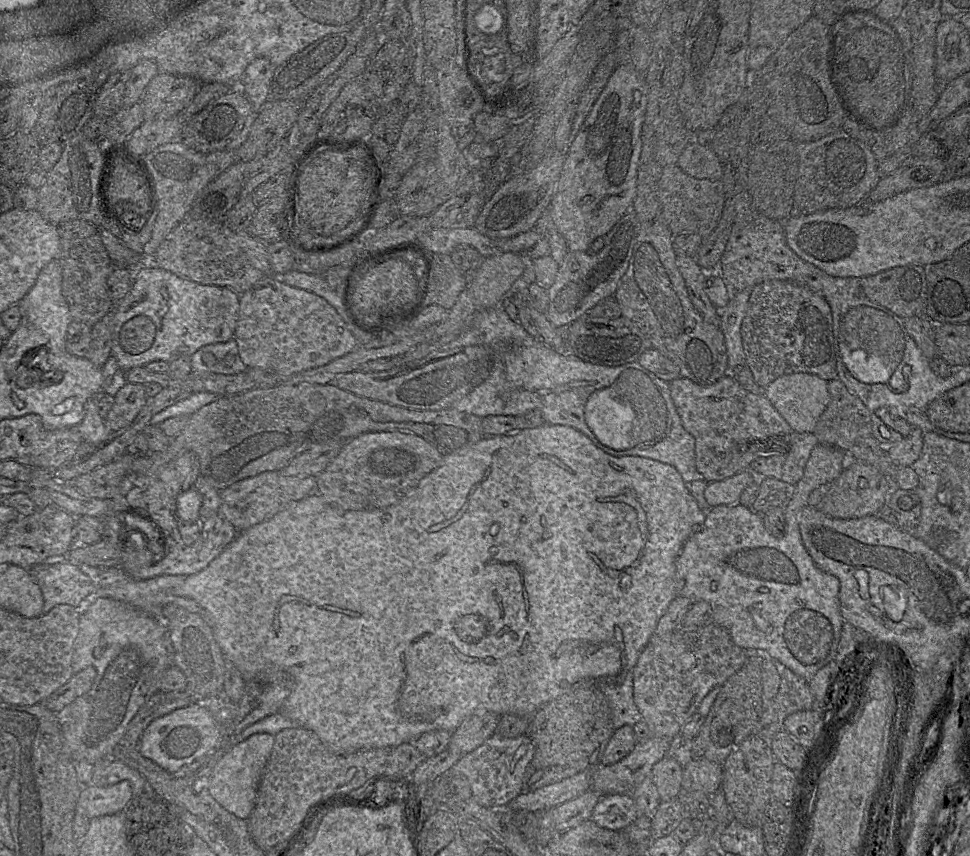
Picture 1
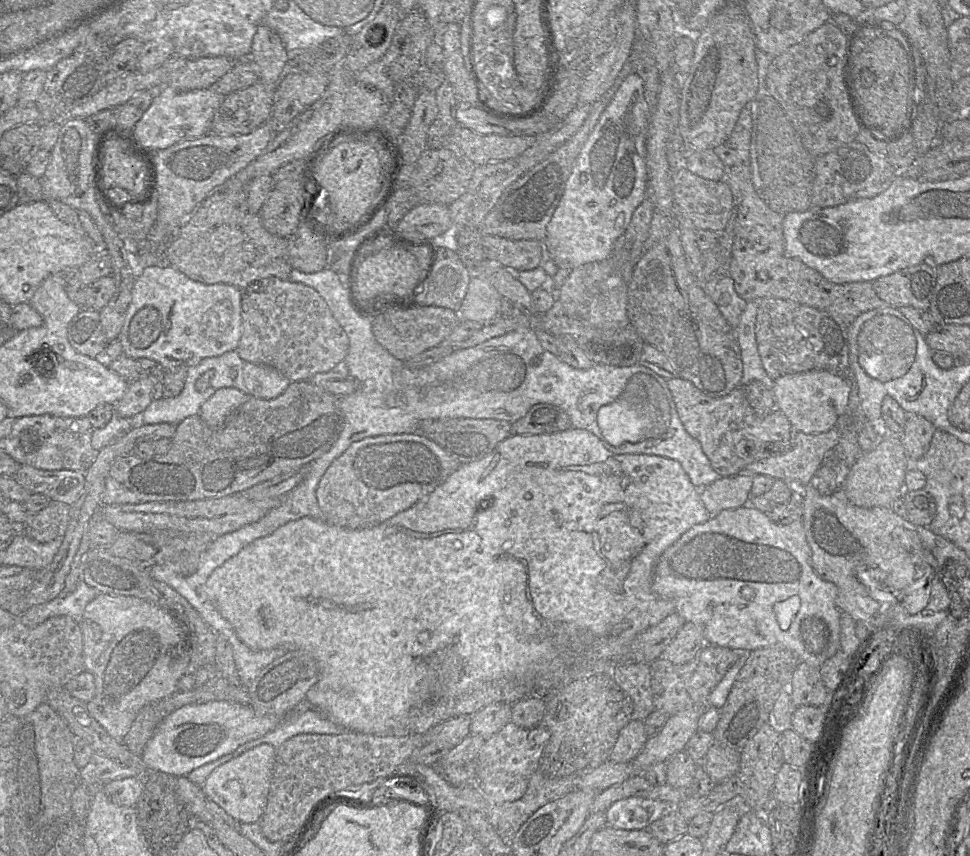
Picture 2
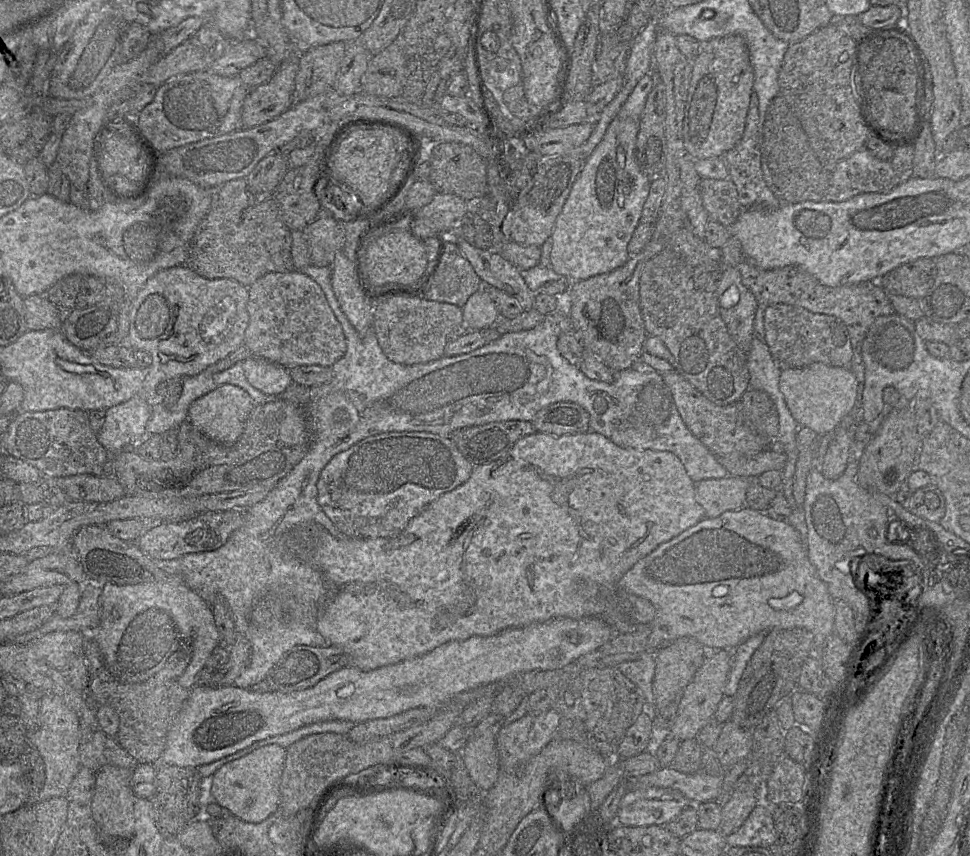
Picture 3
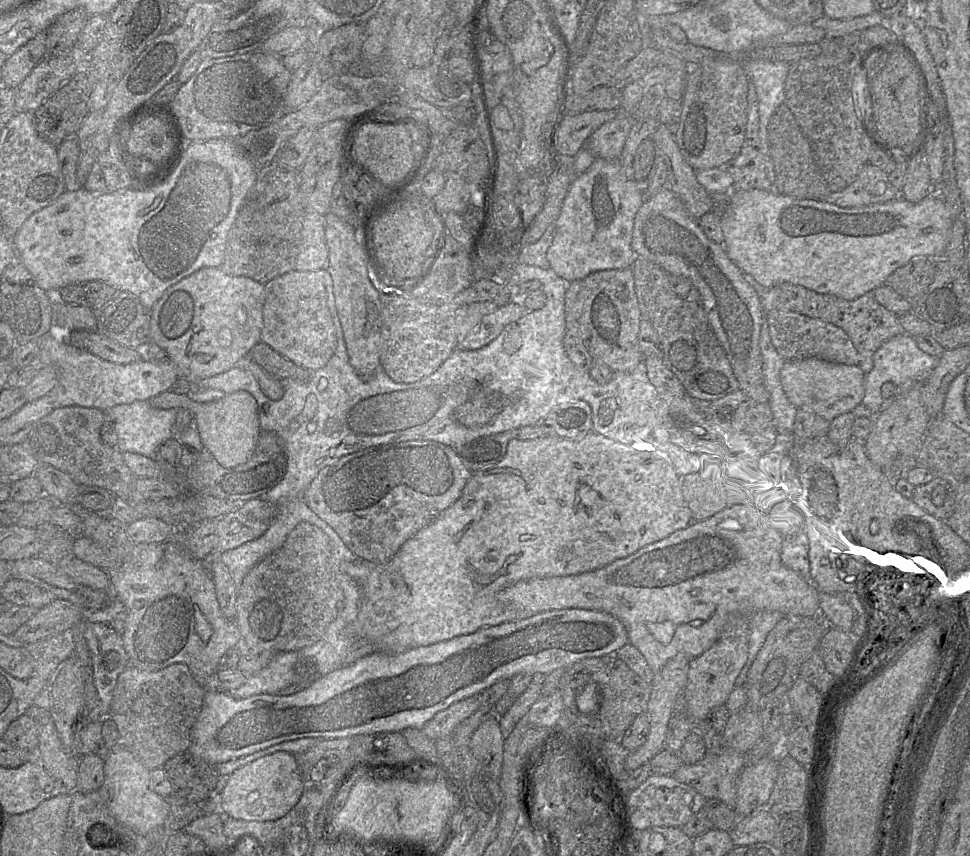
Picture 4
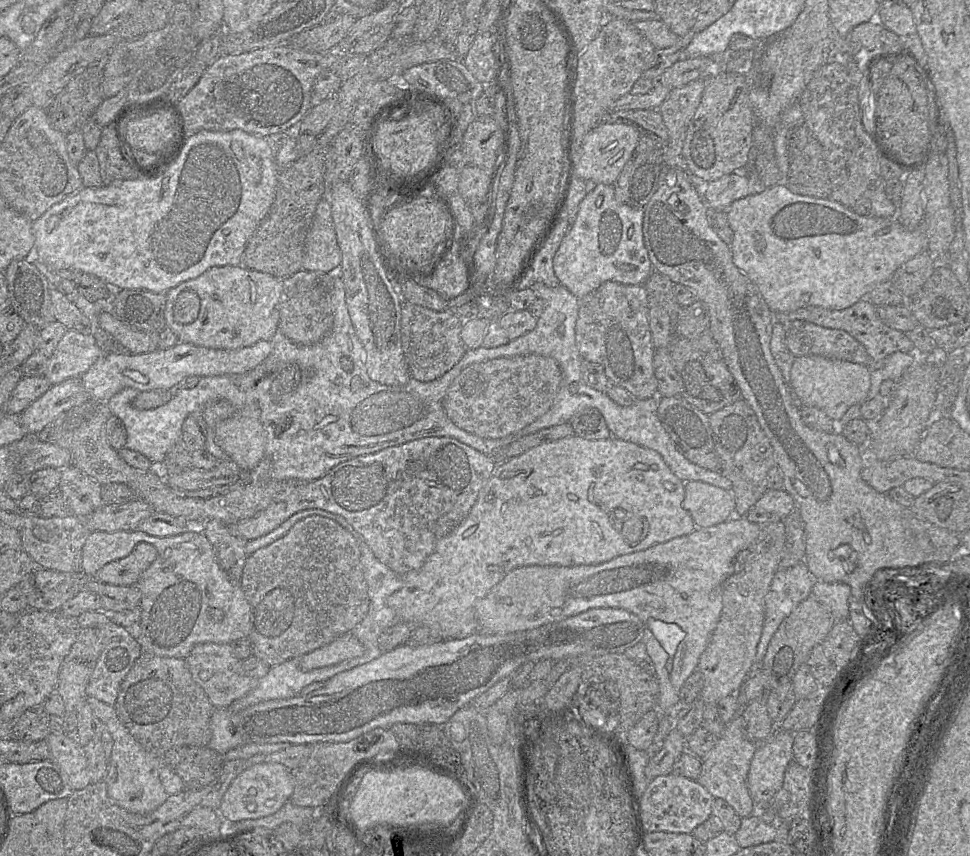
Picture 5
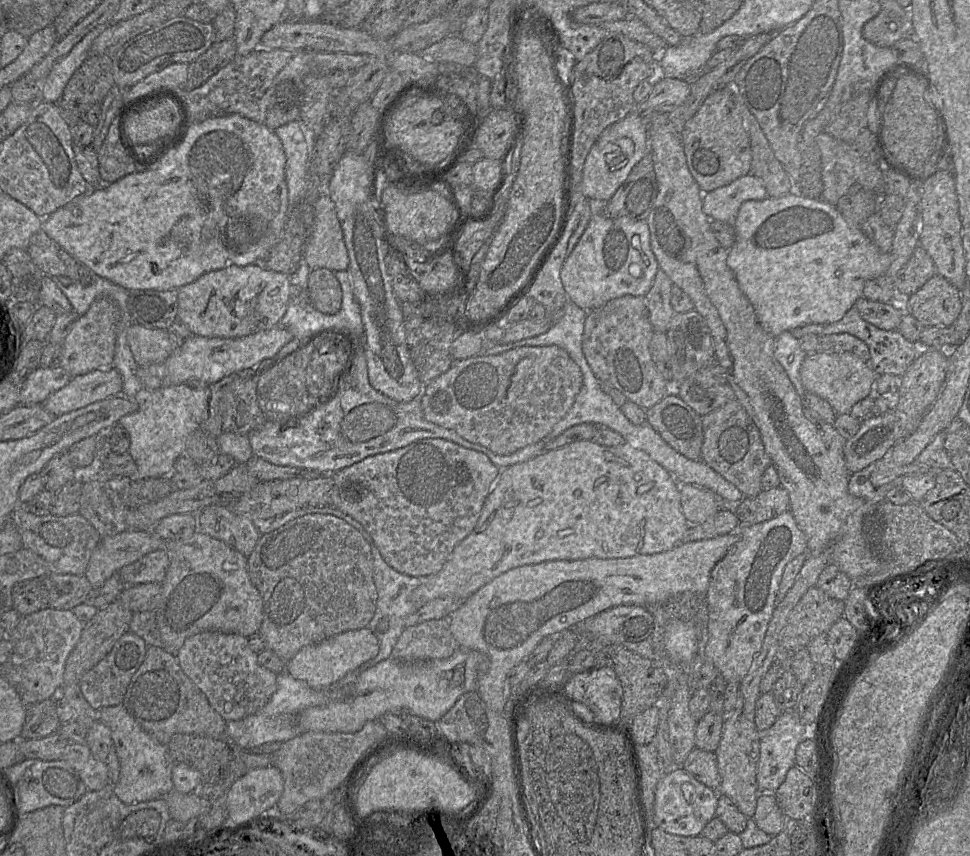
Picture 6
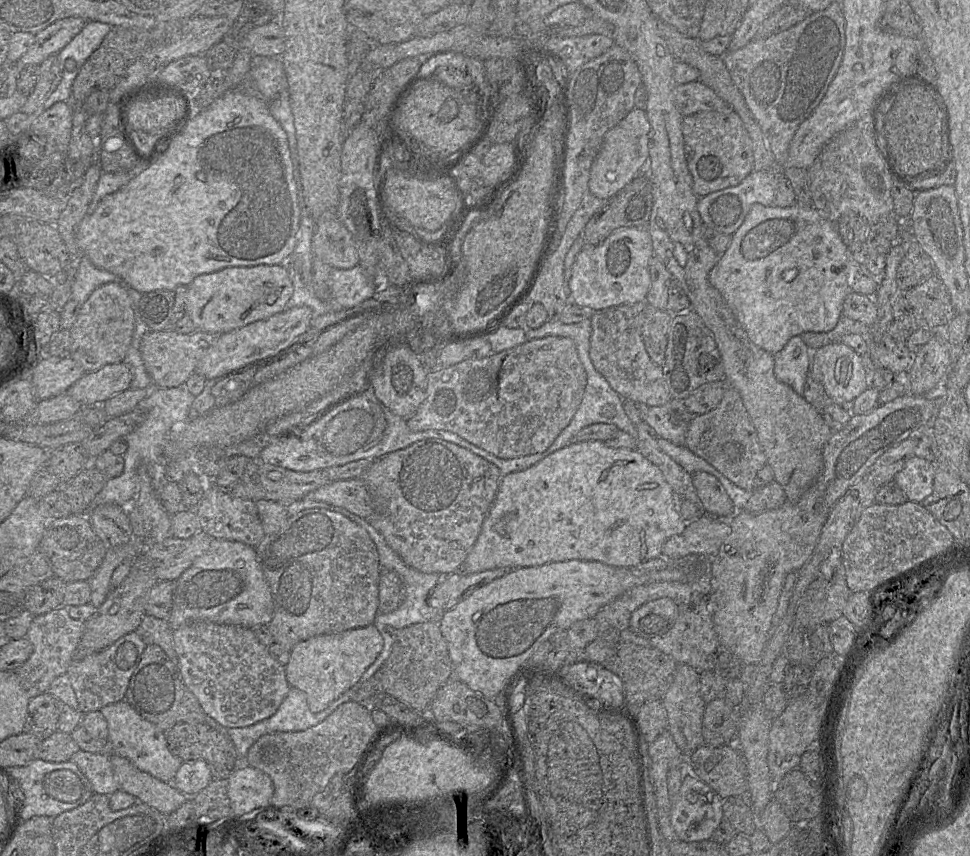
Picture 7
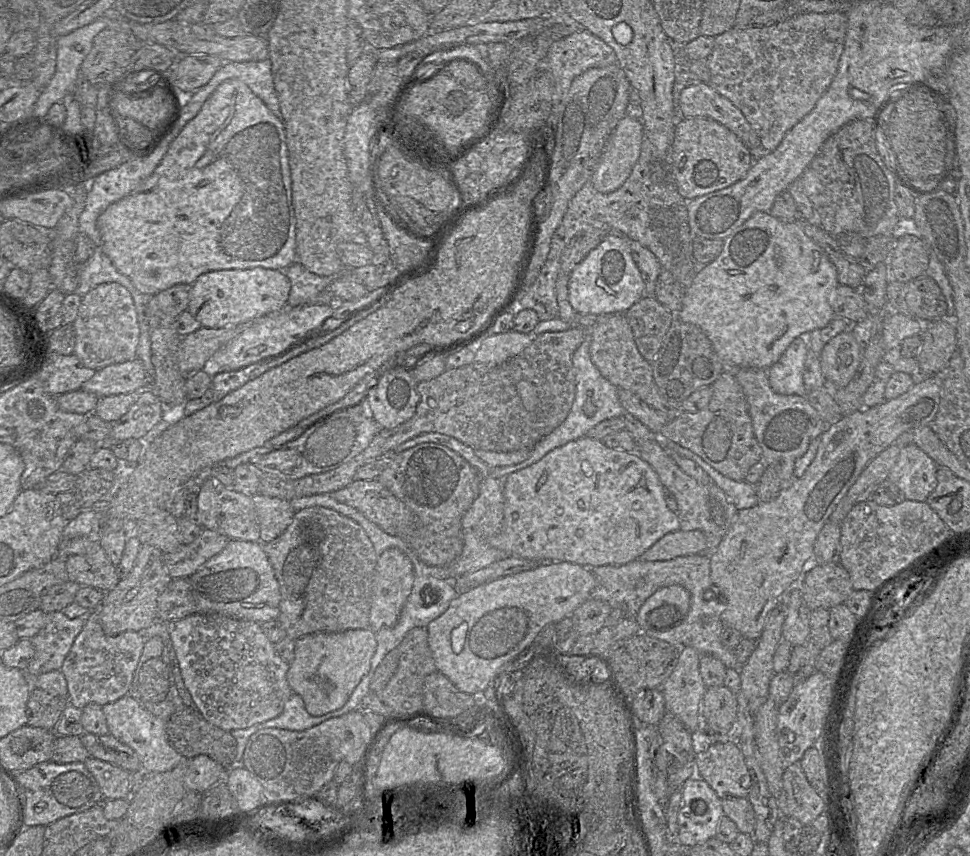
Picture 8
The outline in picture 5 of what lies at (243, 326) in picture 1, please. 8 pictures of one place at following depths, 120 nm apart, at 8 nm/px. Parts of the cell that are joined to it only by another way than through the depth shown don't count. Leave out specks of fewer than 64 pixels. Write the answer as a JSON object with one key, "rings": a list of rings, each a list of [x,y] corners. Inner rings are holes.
{"rings":[[[300,269],[294,275],[283,279],[278,330],[297,344],[318,343],[330,333],[333,327],[334,317],[330,296],[320,285],[319,274],[325,273]]]}

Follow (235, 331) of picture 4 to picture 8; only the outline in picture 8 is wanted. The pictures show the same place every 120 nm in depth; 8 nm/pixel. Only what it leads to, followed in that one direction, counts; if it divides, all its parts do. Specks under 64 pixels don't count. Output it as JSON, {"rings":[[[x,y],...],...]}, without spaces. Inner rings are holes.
{"rings":[[[215,270],[200,275],[193,283],[188,311],[203,327],[219,329],[283,310],[288,307],[290,291],[290,279],[279,270]]]}

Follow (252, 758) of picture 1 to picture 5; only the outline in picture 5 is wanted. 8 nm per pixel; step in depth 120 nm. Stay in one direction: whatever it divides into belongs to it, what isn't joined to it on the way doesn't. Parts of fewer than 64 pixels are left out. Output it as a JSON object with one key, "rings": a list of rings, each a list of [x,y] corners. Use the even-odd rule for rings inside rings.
{"rings":[[[259,763],[244,770],[231,782],[219,810],[232,822],[269,816],[289,801],[293,790],[293,771],[279,763]]]}

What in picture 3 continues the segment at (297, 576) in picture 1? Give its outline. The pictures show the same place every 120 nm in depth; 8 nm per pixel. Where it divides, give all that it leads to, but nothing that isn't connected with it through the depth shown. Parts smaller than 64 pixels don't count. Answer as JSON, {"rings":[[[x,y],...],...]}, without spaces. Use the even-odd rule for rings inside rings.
{"rings":[[[591,431],[561,436],[536,432],[519,439],[504,457],[474,466],[466,482],[430,503],[396,536],[371,539],[336,537],[320,525],[311,524],[309,528],[316,544],[312,562],[326,585],[326,593],[332,591],[334,594],[331,599],[325,599],[317,629],[328,645],[339,646],[348,654],[349,665],[363,671],[425,655],[448,641],[464,640],[472,636],[493,636],[510,628],[555,618],[599,617],[612,628],[614,634],[628,632],[635,625],[651,623],[656,610],[648,599],[620,590],[619,580],[640,559],[703,518],[706,518],[705,510],[696,499],[695,483],[672,452],[621,448],[605,436]]]}

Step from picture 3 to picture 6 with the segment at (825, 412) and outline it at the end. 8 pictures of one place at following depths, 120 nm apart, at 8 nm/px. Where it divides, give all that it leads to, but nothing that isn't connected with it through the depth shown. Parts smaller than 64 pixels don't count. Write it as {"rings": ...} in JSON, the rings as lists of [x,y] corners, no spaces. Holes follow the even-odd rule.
{"rings":[[[851,352],[808,353],[800,367],[800,378],[805,391],[826,400],[837,415],[850,413],[856,402],[869,396],[877,376],[868,362]]]}

